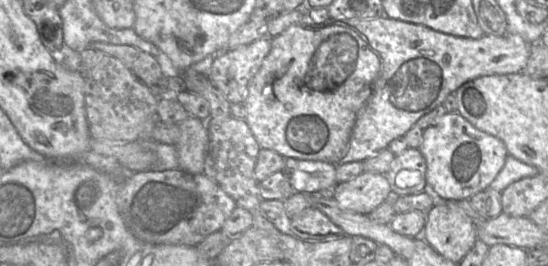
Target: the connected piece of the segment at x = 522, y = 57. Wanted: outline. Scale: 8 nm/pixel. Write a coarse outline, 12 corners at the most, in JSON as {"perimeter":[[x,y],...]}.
{"perimeter":[[381,16],[271,39],[261,149],[364,162],[531,45]]}

